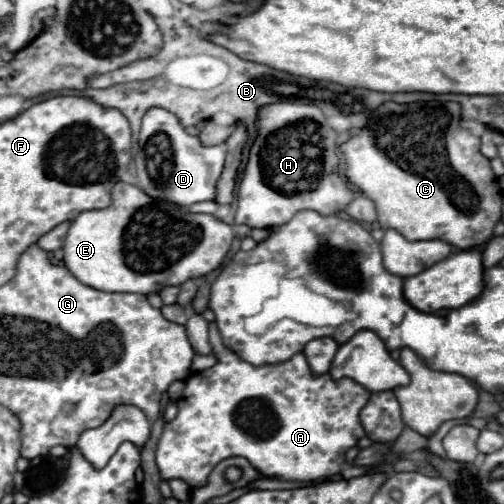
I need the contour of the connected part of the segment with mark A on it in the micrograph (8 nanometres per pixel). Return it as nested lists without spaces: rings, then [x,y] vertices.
[[[209,323],[209,343],[217,363],[201,373],[187,377],[185,393],[177,401],[177,417],[165,425],[157,445],[157,467],[163,479],[183,479],[189,487],[201,487],[207,483],[211,469],[227,457],[247,457],[265,477],[281,477],[289,481],[319,483],[341,471],[345,451],[351,449],[363,435],[359,423],[359,411],[369,401],[371,393],[353,379],[333,381],[329,373],[315,375],[303,353],[293,355],[289,361],[255,367],[241,361],[233,351],[225,349],[217,331],[217,325]]]

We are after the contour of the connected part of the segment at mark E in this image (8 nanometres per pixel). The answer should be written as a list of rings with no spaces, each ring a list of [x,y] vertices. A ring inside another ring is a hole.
[[[119,181],[111,191],[109,207],[83,211],[71,221],[63,261],[83,285],[99,291],[147,295],[217,269],[233,237],[233,227],[213,215],[191,213],[187,207],[151,199],[141,187]]]

